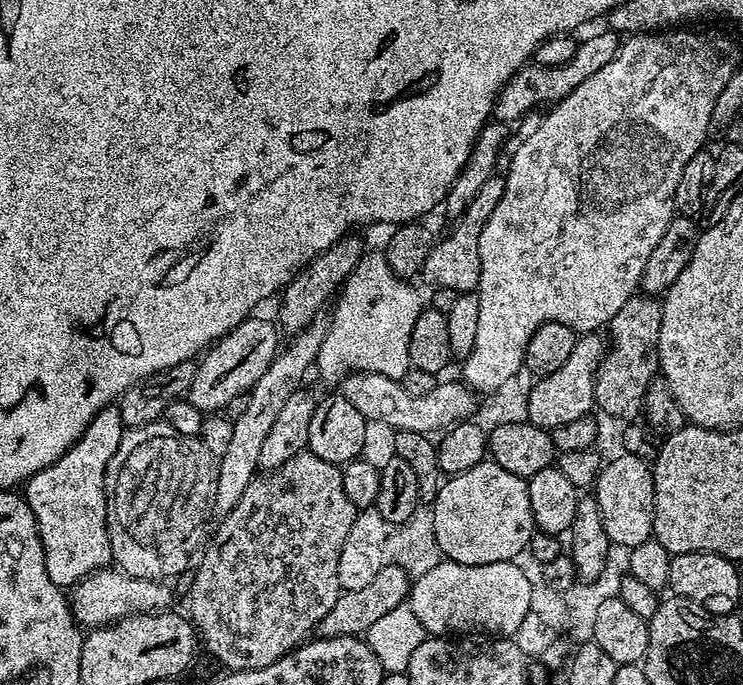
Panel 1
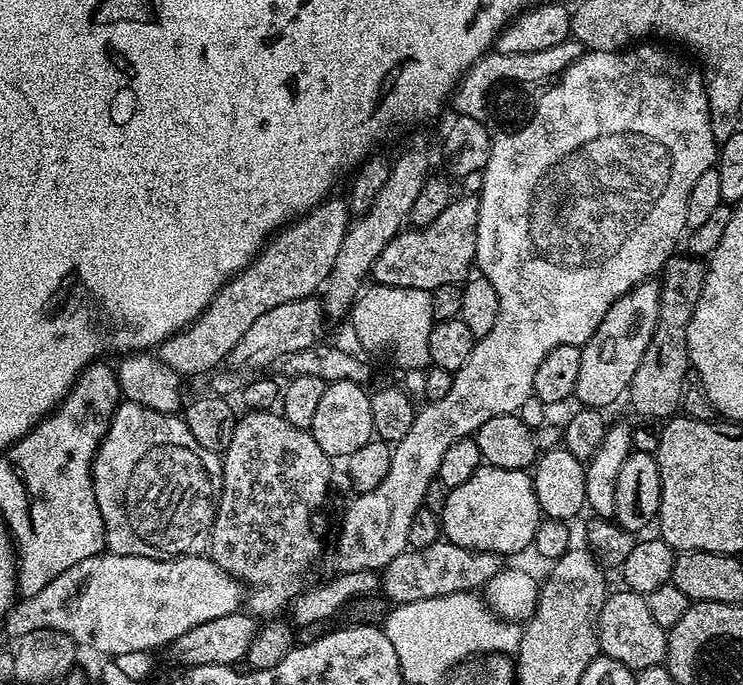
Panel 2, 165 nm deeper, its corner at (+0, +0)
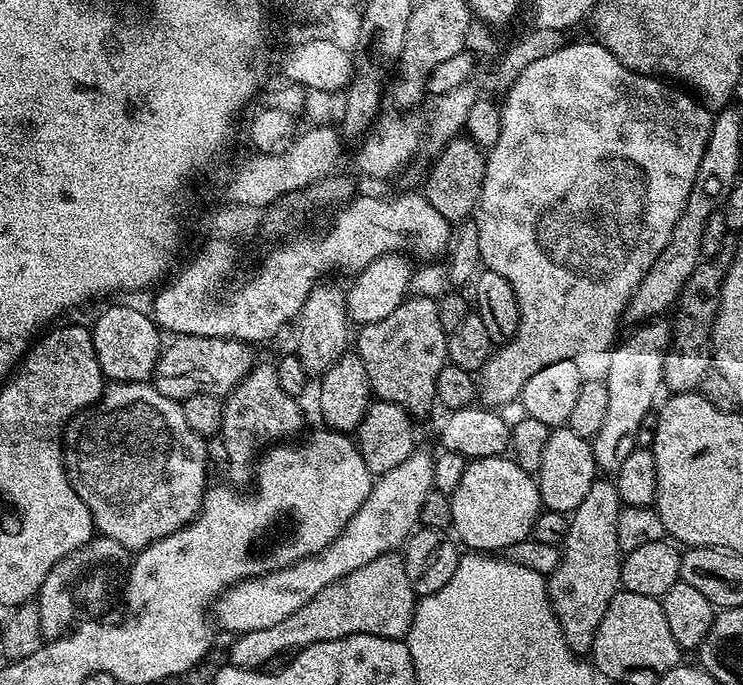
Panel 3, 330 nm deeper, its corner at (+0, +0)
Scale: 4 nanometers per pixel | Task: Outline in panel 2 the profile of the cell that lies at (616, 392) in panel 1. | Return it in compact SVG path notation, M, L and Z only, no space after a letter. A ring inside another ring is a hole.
M674 254L662 269L659 277L660 313L654 338L650 338L650 346L646 346L646 354L642 354L642 362L638 362L638 370L634 370L634 378L626 393L627 399L632 399L632 408L638 417L651 418L657 422L667 421L681 411L680 397L684 394L684 385L690 376L686 326L690 326L698 298L702 298L706 271L703 259L691 254L680 255Z

